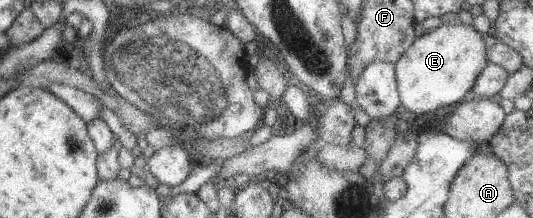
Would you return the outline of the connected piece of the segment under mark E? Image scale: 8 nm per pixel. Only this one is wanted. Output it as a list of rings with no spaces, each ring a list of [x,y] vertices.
[[[443,24],[425,32],[394,63],[400,104],[415,115],[445,111],[471,95],[475,80],[487,64],[482,34],[472,25]]]

